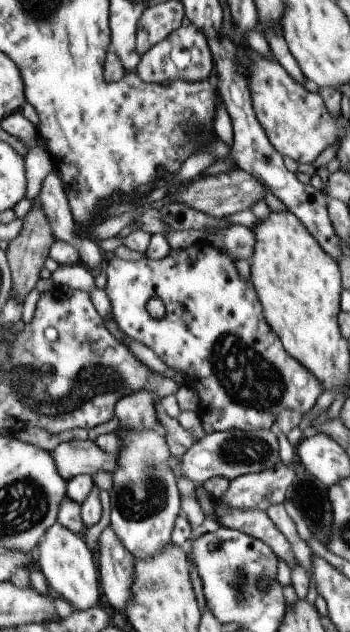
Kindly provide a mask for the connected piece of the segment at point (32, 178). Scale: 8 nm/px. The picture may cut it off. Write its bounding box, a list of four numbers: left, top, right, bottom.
[24,145,54,201]

